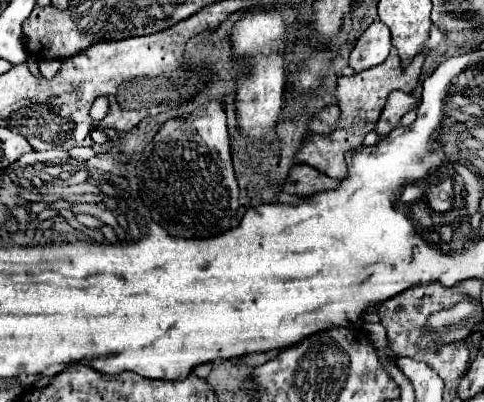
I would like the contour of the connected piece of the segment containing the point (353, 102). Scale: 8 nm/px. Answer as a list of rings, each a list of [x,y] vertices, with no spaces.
[[[432,26],[430,38],[428,38],[424,50],[420,54],[416,54],[408,66],[402,66],[402,62],[398,58],[398,52],[392,48],[390,56],[380,66],[368,68],[368,70],[364,70],[360,74],[354,74],[350,78],[340,78],[338,80],[338,90],[336,90],[338,106],[342,110],[342,116],[340,116],[340,122],[338,122],[338,130],[332,132],[332,134],[328,134],[328,136],[310,134],[308,142],[304,144],[304,148],[298,152],[296,158],[300,162],[306,162],[312,168],[318,168],[320,172],[324,172],[324,174],[328,174],[332,178],[346,178],[348,176],[346,154],[350,150],[362,146],[364,136],[374,130],[374,126],[376,126],[376,122],[380,118],[380,112],[382,112],[382,108],[384,108],[386,98],[388,98],[390,92],[394,92],[394,90],[412,92],[416,88],[416,82],[420,78],[420,70],[422,70],[422,62],[424,62],[428,50],[434,48],[434,46],[438,46],[440,42],[442,42],[442,32],[438,32],[438,28]]]

